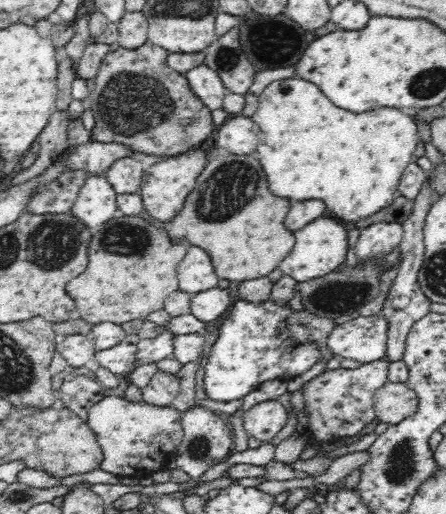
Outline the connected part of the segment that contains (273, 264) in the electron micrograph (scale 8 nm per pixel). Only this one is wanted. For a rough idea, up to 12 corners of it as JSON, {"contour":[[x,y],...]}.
{"contour":[[256,156],[210,160],[173,220],[219,279],[279,268],[290,202]]}

